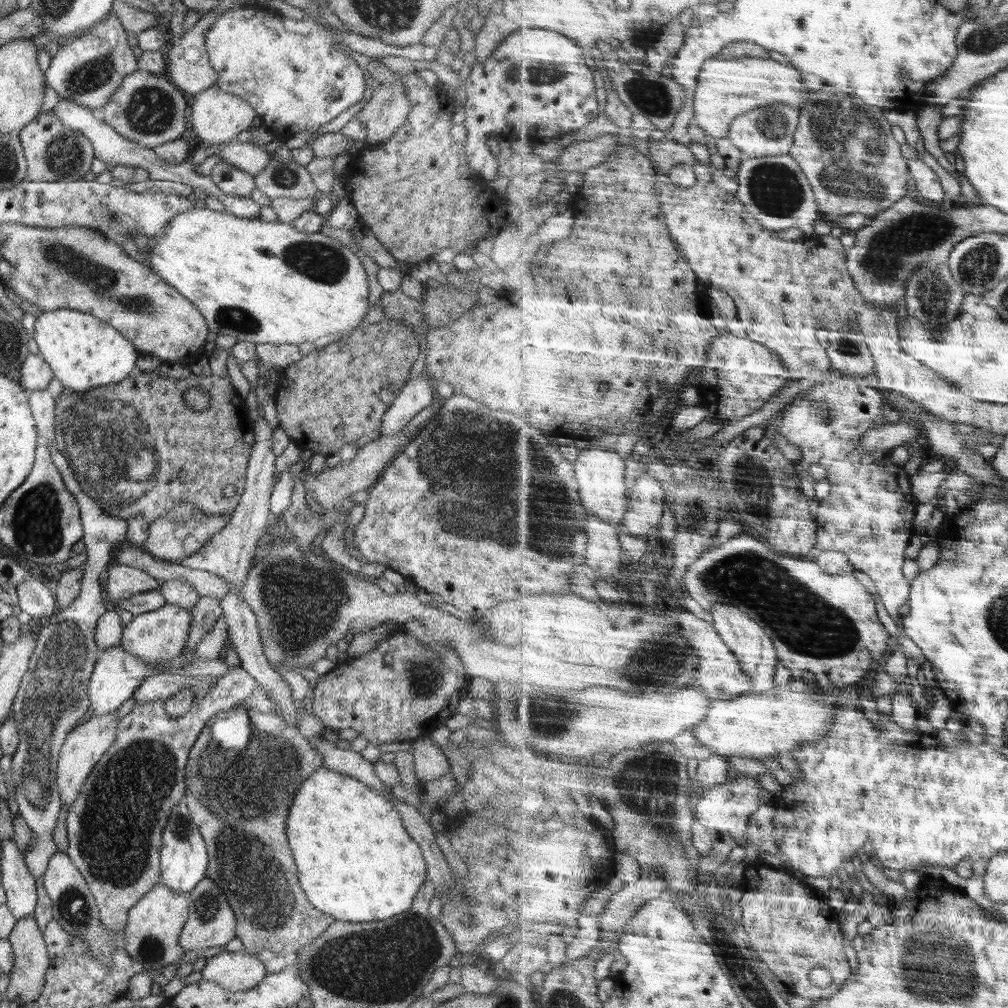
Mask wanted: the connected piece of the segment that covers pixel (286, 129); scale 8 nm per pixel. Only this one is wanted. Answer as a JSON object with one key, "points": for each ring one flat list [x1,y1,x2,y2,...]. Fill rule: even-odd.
{"points":[[263,3,236,6,224,11,210,25,206,31,205,47,210,64,218,74,215,88,250,103,274,137,286,139,308,128,318,129,332,122,344,110,358,104,367,90,364,71,342,43,342,37,310,15,296,20,284,17]]}

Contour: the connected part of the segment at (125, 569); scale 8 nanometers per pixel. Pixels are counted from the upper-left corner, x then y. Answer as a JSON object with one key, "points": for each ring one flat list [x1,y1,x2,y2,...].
{"points":[[111,564,107,571,108,580,104,585,104,598,108,610,116,611,116,606,122,600,128,600,138,593,157,590,160,585,146,572,123,564]]}

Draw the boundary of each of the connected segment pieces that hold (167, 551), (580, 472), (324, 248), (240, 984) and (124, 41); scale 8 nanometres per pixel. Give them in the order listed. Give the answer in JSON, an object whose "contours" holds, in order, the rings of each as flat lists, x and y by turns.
{"contours":[[[180,504,149,525,142,549,160,560,178,563,183,558,192,556,202,546,206,546,208,540,212,540,212,536,220,532,228,522,230,522,230,515,222,515,218,518,202,512,196,513,192,504]],[[590,448,583,450,580,458,574,461,576,474,580,483,580,494,583,504,606,522,612,522,617,528,622,529,622,524,627,518,631,506,630,492,626,484,626,462,623,456,610,448]],[[208,207,200,209,200,208,192,208,190,212,182,212,182,214,178,214,176,218,172,218,170,220,170,224,168,224,168,228,164,230,164,234,156,240,156,242,150,243,150,250,147,252,141,252,145,259,150,263,150,270,154,271,154,273,158,274,162,280,166,284,168,284,172,288,176,288,182,296,184,296,191,304,194,304,196,307,199,308,200,313,204,316,204,319,206,320,208,329,209,329,209,336,206,341,206,344,204,346,205,352,213,352,214,353,214,336,216,334,221,335,230,335,234,338,238,339,238,341,248,341,254,344,304,344,304,342,314,342,318,340,319,338,326,338,330,337,331,335,337,335,341,336,341,338,344,338,348,335,353,335,353,333,360,329,359,324,364,320,368,312,370,312,370,302,368,302,368,296,369,296,369,284,368,284,368,275,366,275,366,271,364,271,364,265,360,262,360,259,358,259,358,255,354,254,350,248,342,242,338,241,337,239,334,239,330,237,329,235,326,235,326,233,322,232,313,232,313,233,305,233,305,232,298,232,292,224,290,223,283,223,282,221,278,222,264,222,261,221,260,218,256,219,247,219,244,217,237,217,231,214,228,214,226,212,216,212,215,210,210,210]],[[224,950,207,959,201,973,207,981,234,992,254,988,268,972,255,953]],[[108,14,93,24,83,36,62,42,45,72,45,83,63,99,70,99,86,108,104,107,125,76,136,72,137,60,128,45,127,33,120,19]]]}

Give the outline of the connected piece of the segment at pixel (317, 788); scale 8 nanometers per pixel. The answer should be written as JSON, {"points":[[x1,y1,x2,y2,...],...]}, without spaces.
{"points":[[324,766,315,770,293,799,286,820,286,833,298,880,311,906,332,914,336,921,384,920,407,912,427,880,426,861,420,847,405,832,404,821,390,799,362,782]]}

